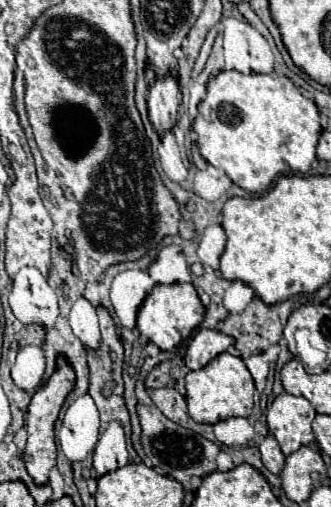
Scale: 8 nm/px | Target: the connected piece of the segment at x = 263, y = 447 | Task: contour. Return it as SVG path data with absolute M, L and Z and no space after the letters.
M268 435L262 443L260 443L260 453L262 453L262 463L266 465L266 469L270 469L272 473L280 473L284 467L284 453L280 451L280 445L276 441L274 435Z

